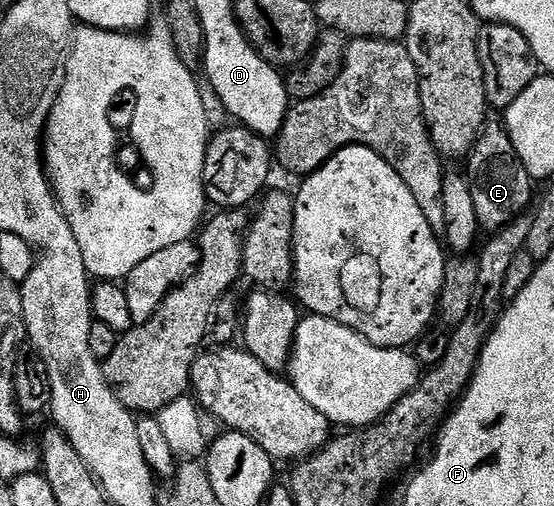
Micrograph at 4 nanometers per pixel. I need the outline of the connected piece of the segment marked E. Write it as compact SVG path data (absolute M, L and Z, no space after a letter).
M487 119L485 128L470 151L468 163L468 179L479 229L486 231L487 228L487 233L496 233L531 207L535 199L535 181L531 180L528 170L524 170L524 162L520 162L520 154L516 154L516 146L512 146L512 138L501 119Z

